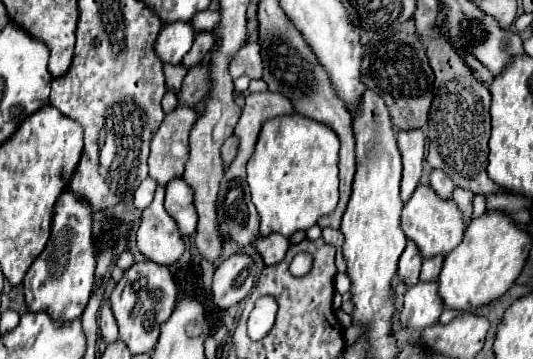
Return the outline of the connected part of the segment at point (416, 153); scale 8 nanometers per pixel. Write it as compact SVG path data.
M398 130L398 148L402 152L402 200L406 202L412 192L418 186L418 180L422 176L422 160L424 160L424 146L426 146L426 134L422 130L418 132L402 132Z

